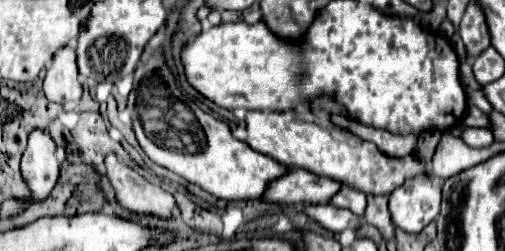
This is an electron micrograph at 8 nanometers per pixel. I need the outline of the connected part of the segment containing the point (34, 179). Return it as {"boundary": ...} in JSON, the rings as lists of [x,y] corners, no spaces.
{"boundary":[[[30,132],[28,146],[22,156],[22,176],[34,200],[44,200],[56,186],[60,162],[54,152],[56,144],[46,132]]]}

